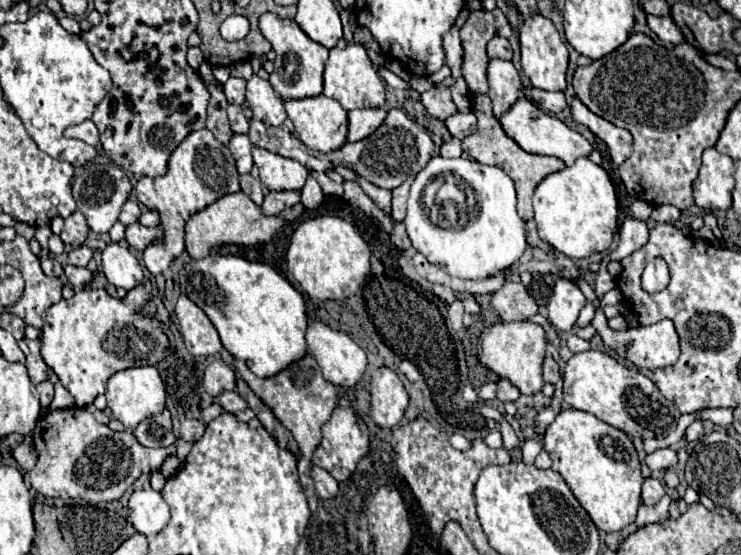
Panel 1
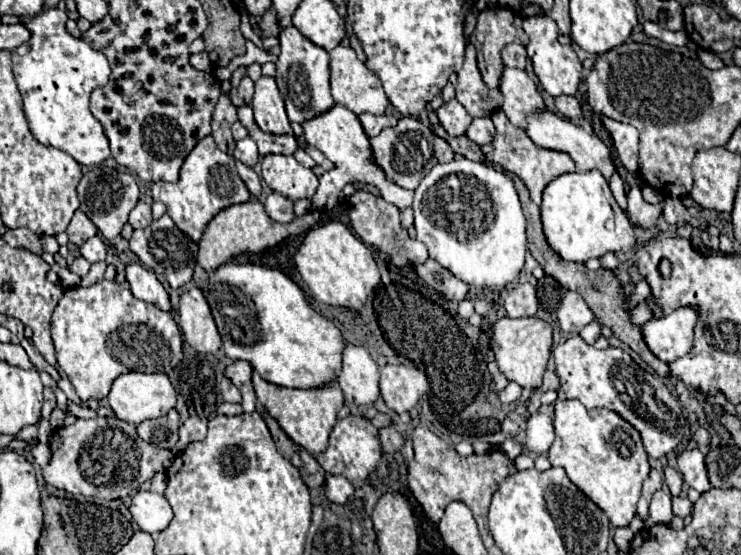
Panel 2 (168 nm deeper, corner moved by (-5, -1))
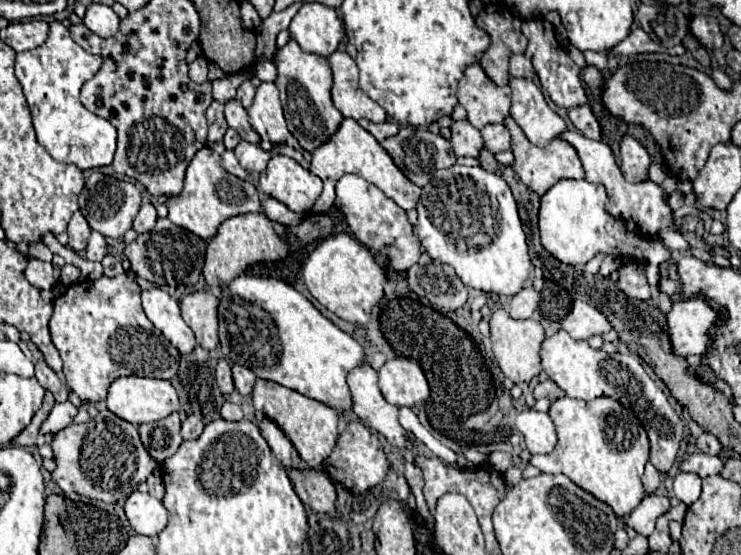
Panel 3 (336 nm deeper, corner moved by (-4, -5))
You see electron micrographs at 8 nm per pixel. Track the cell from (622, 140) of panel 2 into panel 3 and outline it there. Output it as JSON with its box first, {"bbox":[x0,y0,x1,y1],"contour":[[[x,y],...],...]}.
{"bbox":[621,136,651,182],"contour":[[[623,136],[621,140],[621,172],[629,182],[647,180],[651,158],[647,150],[631,136]]]}

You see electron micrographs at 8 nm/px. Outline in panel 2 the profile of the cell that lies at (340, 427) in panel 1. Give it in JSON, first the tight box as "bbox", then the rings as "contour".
{"bbox":[316,414,382,488],"contour":[[[350,414],[334,424],[332,434],[330,434],[330,446],[322,454],[318,454],[316,460],[328,474],[340,474],[348,478],[348,482],[354,488],[360,488],[360,484],[368,478],[368,474],[380,462],[380,456],[382,456],[382,450],[380,450],[378,430],[372,426],[368,418],[360,414]]]}

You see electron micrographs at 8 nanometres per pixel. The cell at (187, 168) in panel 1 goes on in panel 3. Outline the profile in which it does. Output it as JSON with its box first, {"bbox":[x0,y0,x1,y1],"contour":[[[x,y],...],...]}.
{"bbox":[167,146,261,240],"contour":[[[203,146],[191,160],[185,176],[185,188],[177,196],[167,198],[169,208],[169,220],[181,228],[187,228],[189,232],[201,236],[203,240],[211,240],[219,226],[237,214],[247,212],[261,212],[261,202],[257,188],[249,180],[241,180],[237,176],[231,176],[225,172],[219,164],[219,154],[211,152],[211,148]]]}

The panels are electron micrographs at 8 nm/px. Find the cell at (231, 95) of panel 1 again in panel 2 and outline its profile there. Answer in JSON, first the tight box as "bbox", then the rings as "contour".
{"bbox":[238,76,254,104],"contour":[[[244,76],[244,78],[240,80],[240,84],[238,84],[238,96],[240,96],[246,104],[250,104],[250,102],[252,102],[252,94],[254,94],[254,82]]]}

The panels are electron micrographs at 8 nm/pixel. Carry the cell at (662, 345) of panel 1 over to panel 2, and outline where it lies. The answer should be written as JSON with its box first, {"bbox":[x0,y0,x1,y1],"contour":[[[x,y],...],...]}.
{"bbox":[642,308,696,364],"contour":[[[678,308],[668,316],[646,322],[642,326],[642,338],[656,358],[670,364],[690,352],[694,324],[696,312],[692,308]]]}

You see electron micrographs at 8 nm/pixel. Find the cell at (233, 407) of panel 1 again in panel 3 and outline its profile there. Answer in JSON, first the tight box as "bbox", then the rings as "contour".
{"bbox":[215,360,235,394],"contour":[[[219,360],[217,362],[217,368],[215,368],[215,380],[217,380],[217,386],[223,394],[231,394],[235,390],[233,386],[233,378],[231,378],[231,366],[227,360]]]}

